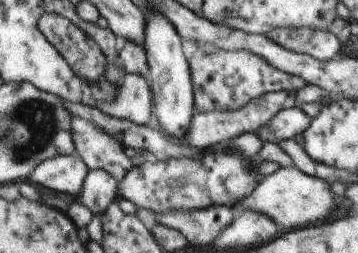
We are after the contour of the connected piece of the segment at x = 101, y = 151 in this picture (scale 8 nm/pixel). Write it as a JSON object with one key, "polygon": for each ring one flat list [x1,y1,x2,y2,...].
{"polygon":[[74,117,71,130,77,156,81,157,87,168,109,172,119,185,133,168,132,160,125,155,123,146,113,136,97,128,97,124,79,117]]}

